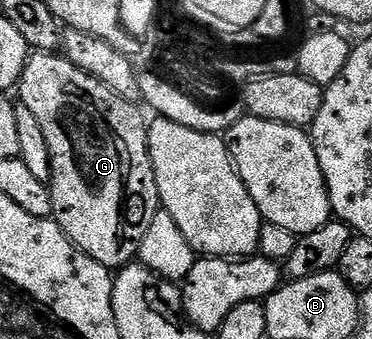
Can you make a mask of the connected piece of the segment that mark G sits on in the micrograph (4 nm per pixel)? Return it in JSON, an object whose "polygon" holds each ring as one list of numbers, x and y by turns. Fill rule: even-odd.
{"polygon":[[36,52,35,54,29,55,28,61,26,62,26,70,22,74,18,85,18,96,19,103,26,106,26,110,30,110,30,114,34,114,34,118,38,118,38,126,42,126,42,134,46,137,46,146,50,148,50,166,52,167,52,179,50,181,50,187,52,189,52,214,51,219,55,220,56,225,64,231,66,238,70,238,72,245,78,250,82,250,90,258,94,258,94,262,98,262,103,268,109,270,119,270,135,261,140,254,140,247,142,246,142,238,146,238,146,230,150,230,150,222,154,222,154,214,158,214,162,211,160,206,160,195,158,194,158,182,154,178,154,170,152,169,152,159,148,153,148,124,142,113,136,109,135,103,123,100,118,94,114,94,106,86,102,86,102,82,98,82,90,74,86,74,82,70,78,70,78,66,74,66,68,61,62,54,53,54,50,52]]}

